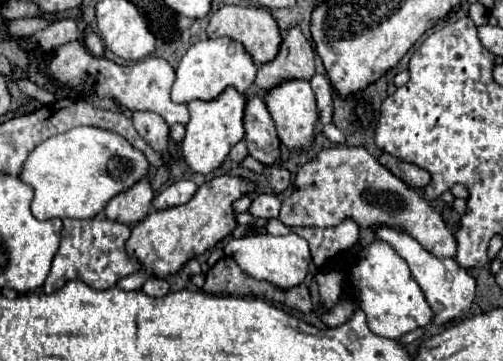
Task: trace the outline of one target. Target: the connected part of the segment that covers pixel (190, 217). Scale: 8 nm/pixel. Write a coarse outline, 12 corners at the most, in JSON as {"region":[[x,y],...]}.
{"region":[[221,175],[179,207],[151,211],[127,253],[155,277],[177,273],[237,227],[255,181]]}

